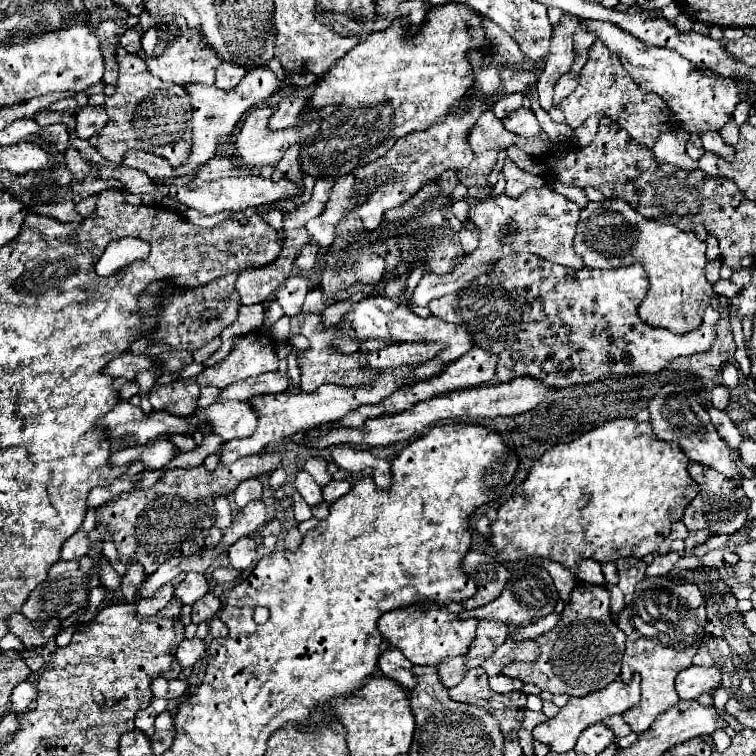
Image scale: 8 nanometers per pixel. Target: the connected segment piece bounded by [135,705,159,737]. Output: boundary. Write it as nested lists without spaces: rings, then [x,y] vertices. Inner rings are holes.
[[[149,705],[149,707],[143,709],[143,711],[137,711],[137,715],[135,715],[135,727],[137,727],[139,731],[145,731],[147,737],[151,737],[151,735],[153,735],[153,721],[155,721],[157,713],[159,713],[159,711],[155,711],[153,705]]]

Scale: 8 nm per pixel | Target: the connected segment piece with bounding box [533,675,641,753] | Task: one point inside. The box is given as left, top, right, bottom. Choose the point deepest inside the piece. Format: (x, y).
(560, 733)

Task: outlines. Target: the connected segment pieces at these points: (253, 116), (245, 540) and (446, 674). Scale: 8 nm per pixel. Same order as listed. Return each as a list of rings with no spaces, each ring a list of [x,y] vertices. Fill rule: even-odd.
[[[269,105],[259,107],[259,109],[251,109],[249,115],[247,115],[247,121],[243,121],[243,125],[241,125],[241,131],[237,135],[237,141],[233,143],[235,145],[233,159],[239,161],[247,169],[253,169],[253,167],[261,169],[261,167],[267,167],[267,165],[275,167],[275,163],[281,161],[281,157],[283,157],[283,153],[287,151],[289,145],[303,141],[307,135],[311,135],[311,133],[315,133],[319,129],[319,123],[313,121],[313,123],[307,123],[307,125],[301,125],[301,127],[271,131],[271,129],[267,129],[267,117],[271,115],[271,109],[273,107],[269,107]]]
[[[241,537],[239,541],[235,541],[229,549],[227,549],[227,557],[229,557],[229,565],[233,569],[245,571],[253,565],[255,557],[257,557],[257,543],[249,537]]]
[[[465,655],[443,661],[443,665],[439,665],[439,673],[441,673],[443,685],[447,685],[447,687],[455,687],[457,683],[461,683],[463,677],[467,675],[467,669],[465,669]]]

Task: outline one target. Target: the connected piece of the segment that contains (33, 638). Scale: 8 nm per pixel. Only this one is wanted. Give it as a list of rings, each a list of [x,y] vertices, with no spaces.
[[[15,613],[11,615],[11,621],[9,621],[9,629],[13,635],[17,635],[25,649],[33,649],[33,647],[41,647],[41,645],[47,645],[59,631],[59,623],[55,623],[55,619],[51,621],[45,621],[45,623],[35,623],[35,621],[29,621],[25,615],[21,613]]]

